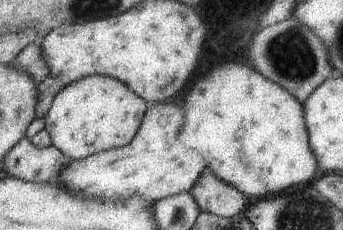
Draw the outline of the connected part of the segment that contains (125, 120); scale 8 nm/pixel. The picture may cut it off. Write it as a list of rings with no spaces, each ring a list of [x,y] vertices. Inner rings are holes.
[[[94,74],[73,81],[55,96],[44,117],[45,130],[51,137],[52,146],[70,160],[81,160],[101,151],[128,145],[149,106],[119,79]]]

